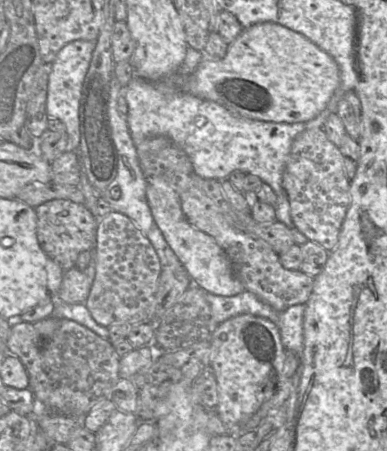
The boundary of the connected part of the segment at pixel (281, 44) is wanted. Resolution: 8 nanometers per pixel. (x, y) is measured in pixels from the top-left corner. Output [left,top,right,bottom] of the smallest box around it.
[187,22,339,123]

